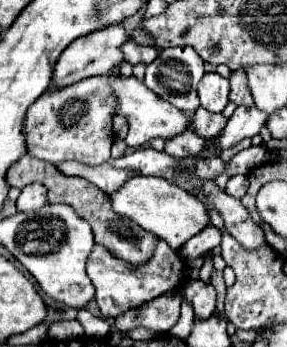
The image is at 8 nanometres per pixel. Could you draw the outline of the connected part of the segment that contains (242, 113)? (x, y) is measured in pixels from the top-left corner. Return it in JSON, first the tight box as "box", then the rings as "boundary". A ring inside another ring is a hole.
{"box":[198,106,268,158],"boundary":[[[238,106],[236,112],[232,114],[232,118],[228,120],[224,132],[216,140],[208,140],[204,150],[198,156],[200,158],[214,158],[222,150],[228,150],[234,144],[238,144],[240,140],[256,136],[260,132],[260,128],[266,124],[266,120],[268,120],[268,116],[260,108],[256,108],[256,106]]]}

